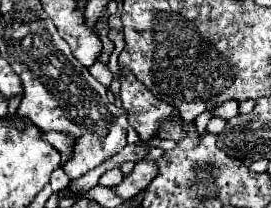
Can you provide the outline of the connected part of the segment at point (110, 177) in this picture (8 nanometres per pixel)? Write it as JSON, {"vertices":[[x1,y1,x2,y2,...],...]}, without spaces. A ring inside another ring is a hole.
{"vertices":[[115,168,115,170,105,172,105,174,101,176,99,184,101,184,101,186,107,186,107,188,115,188,115,186,119,186,119,182,121,182,121,180,123,180,123,174,121,174,121,170,119,170,119,168]]}

